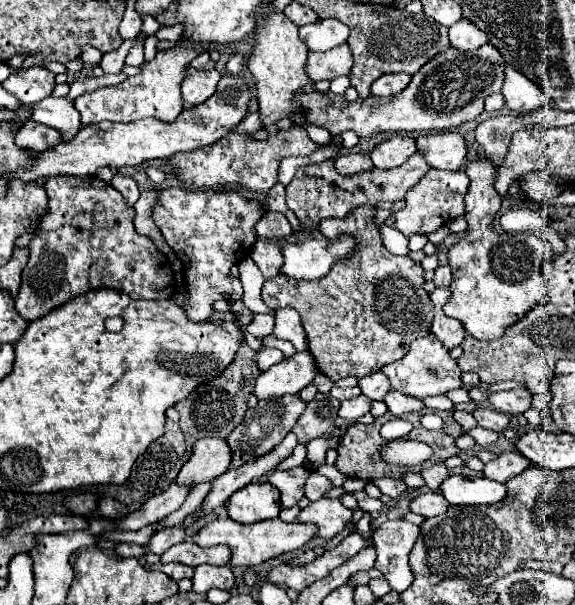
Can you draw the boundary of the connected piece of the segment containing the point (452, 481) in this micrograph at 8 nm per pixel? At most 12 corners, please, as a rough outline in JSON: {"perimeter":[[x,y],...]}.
{"perimeter":[[448,476],[440,494],[450,504],[496,504],[506,486],[490,478]]}

